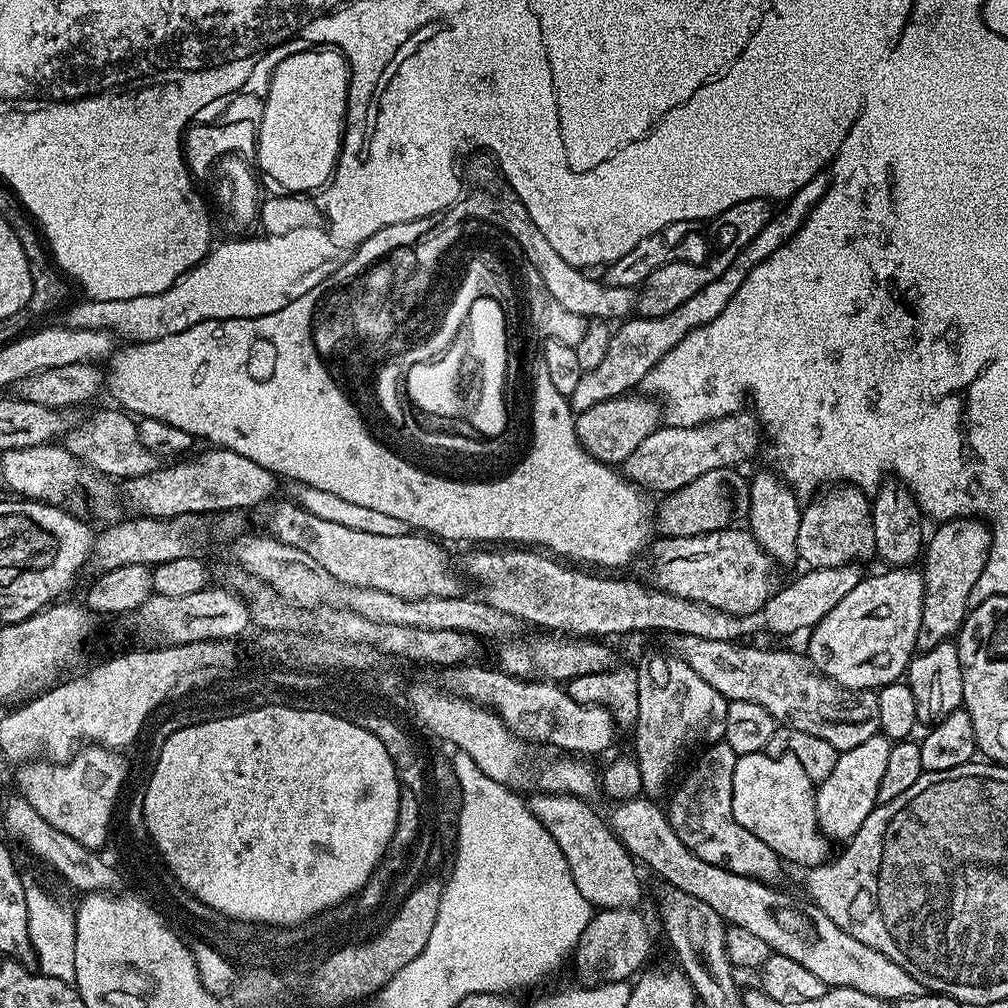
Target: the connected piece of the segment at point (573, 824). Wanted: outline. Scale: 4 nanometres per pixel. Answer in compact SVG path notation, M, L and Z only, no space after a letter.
M540 792L527 801L528 809L536 815L538 822L546 826L550 838L558 842L566 866L570 866L570 878L578 886L578 894L586 898L593 909L631 908L639 905L640 876L636 873L637 861L632 859L611 827L591 808L591 803L579 796L559 796L553 792Z

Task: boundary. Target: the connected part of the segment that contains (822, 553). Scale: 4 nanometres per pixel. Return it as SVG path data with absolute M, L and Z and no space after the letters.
M844 482L839 486L825 487L819 494L813 495L800 513L798 554L808 568L829 568L873 559L876 543L872 506L865 489Z

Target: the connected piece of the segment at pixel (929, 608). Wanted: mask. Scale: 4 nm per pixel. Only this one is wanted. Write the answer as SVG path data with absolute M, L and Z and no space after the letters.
M965 518L962 520L946 520L935 525L936 529L930 532L927 537L926 543L922 549L922 575L924 577L924 597L922 598L922 622L920 623L920 629L918 630L918 638L916 639L917 649L923 650L925 648L933 648L940 644L944 640L952 640L953 637L959 633L961 626L964 624L964 618L970 611L970 605L968 599L970 594L974 590L974 582L978 582L978 578L982 574L982 570L986 566L988 561L988 550L992 545L992 529L988 527L987 523L980 518Z

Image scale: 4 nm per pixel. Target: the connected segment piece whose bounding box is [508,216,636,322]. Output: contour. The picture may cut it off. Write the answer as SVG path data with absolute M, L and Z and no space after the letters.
M512 216L512 224L508 224L508 228L512 228L512 233L516 232L516 235L511 239L515 240L523 249L523 253L527 256L529 262L538 270L546 290L550 290L550 294L554 294L554 298L558 302L562 302L562 306L572 307L574 314L579 316L607 322L620 322L633 315L636 307L636 292L631 288L615 288L609 284L601 283L599 285L600 296L594 297L589 304L574 303L572 299L575 298L576 291L580 288L581 269L572 268L570 262L566 262L566 258L558 258L558 254L554 254L554 250L548 248L546 238L542 238L542 230L538 230L538 226L532 228L533 225L534 222L530 218L524 220L524 216L520 216L520 220L516 220L516 216Z

